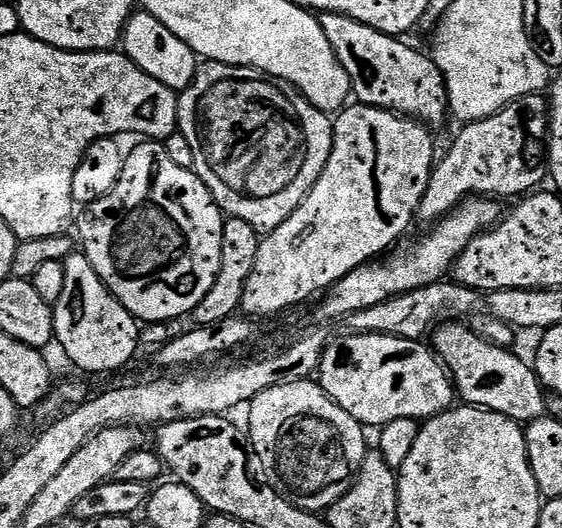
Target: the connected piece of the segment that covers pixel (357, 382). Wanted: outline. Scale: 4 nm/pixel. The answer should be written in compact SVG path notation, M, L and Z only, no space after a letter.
M346 333L343 339L331 338L322 350L322 360L316 372L316 379L326 390L326 396L366 429L381 429L392 421L401 419L425 421L442 411L449 411L456 403L454 380L446 370L446 364L425 342L417 339L357 333Z

